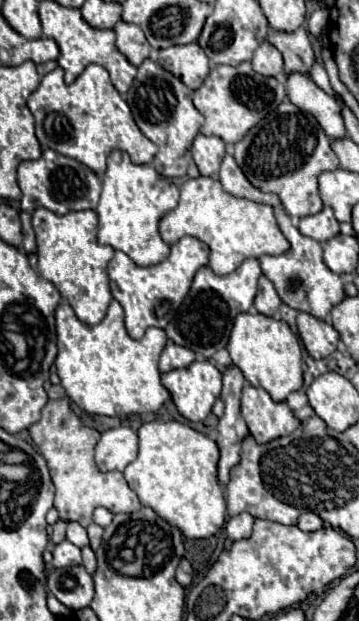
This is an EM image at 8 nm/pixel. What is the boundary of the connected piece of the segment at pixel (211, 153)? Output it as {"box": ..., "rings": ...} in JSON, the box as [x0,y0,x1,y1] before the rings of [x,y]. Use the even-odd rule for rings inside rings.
{"box":[191,135,227,175],"rings":[[[197,135],[191,147],[191,155],[195,165],[199,167],[201,175],[215,175],[221,167],[221,161],[227,153],[227,145],[219,137],[207,137],[207,135]]]}

